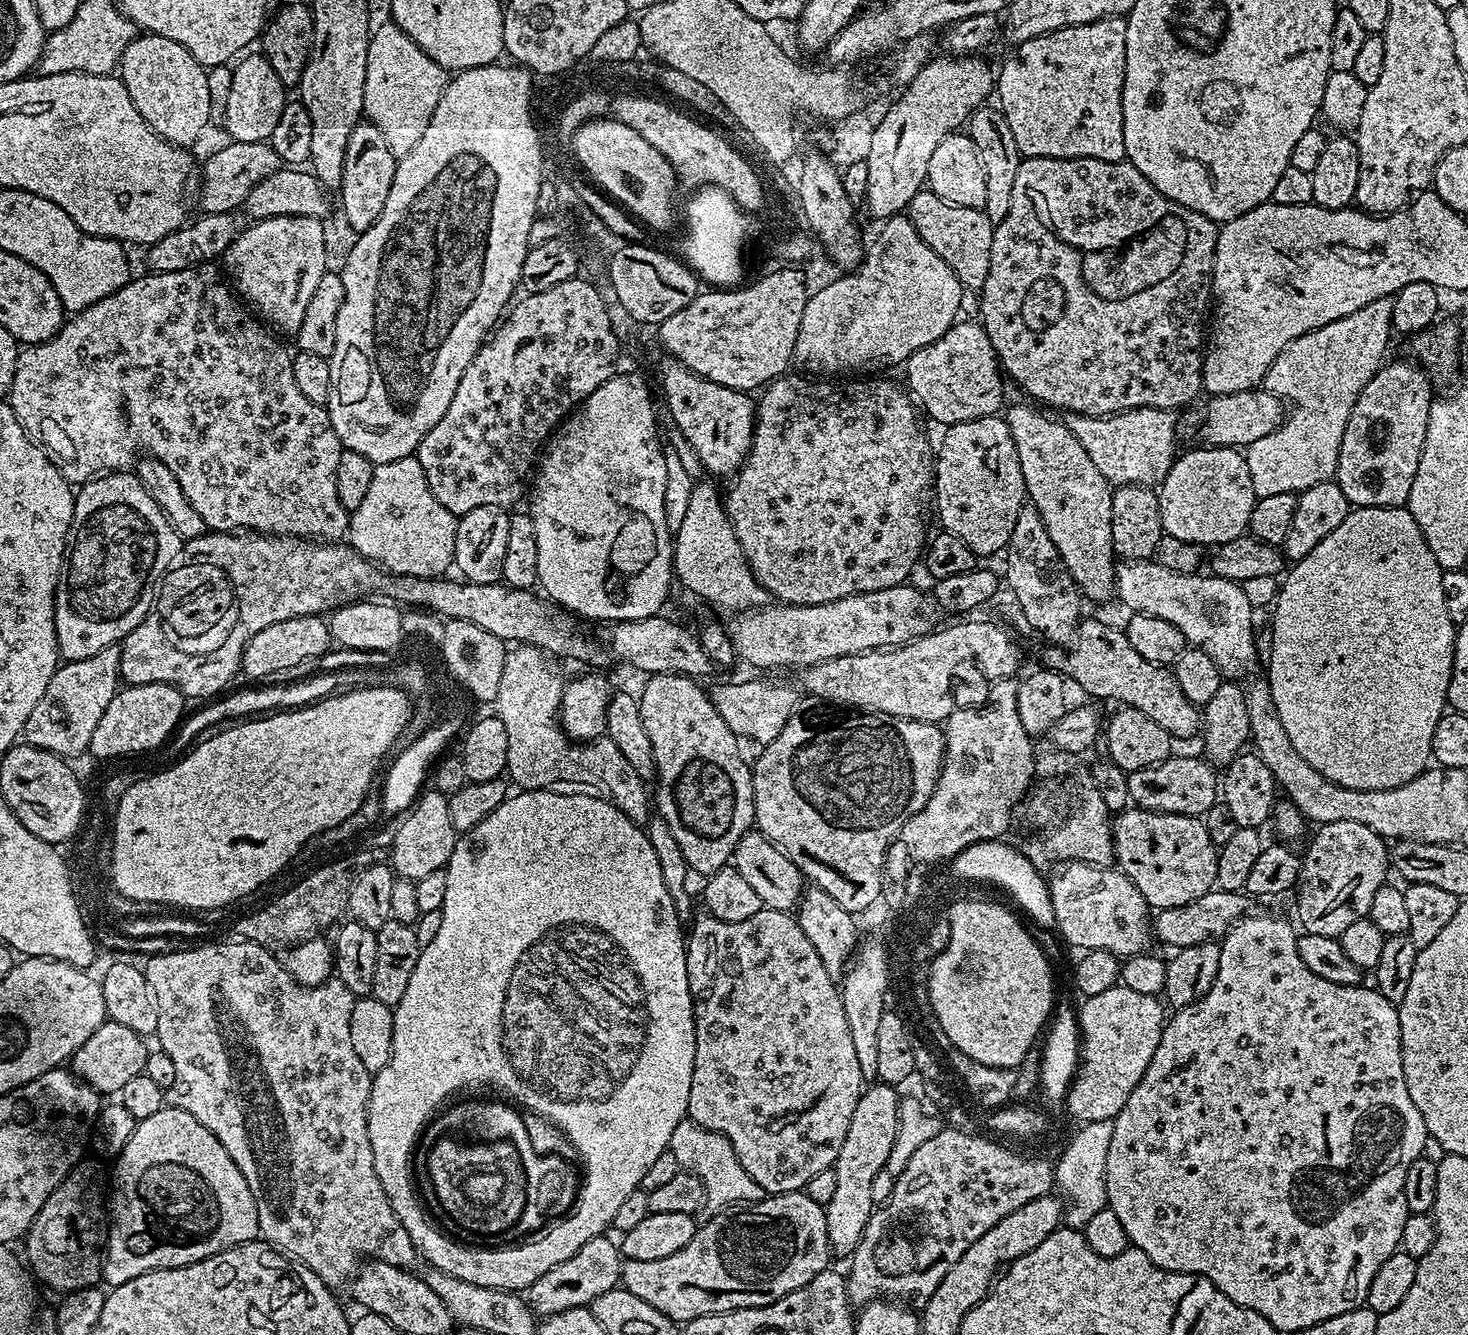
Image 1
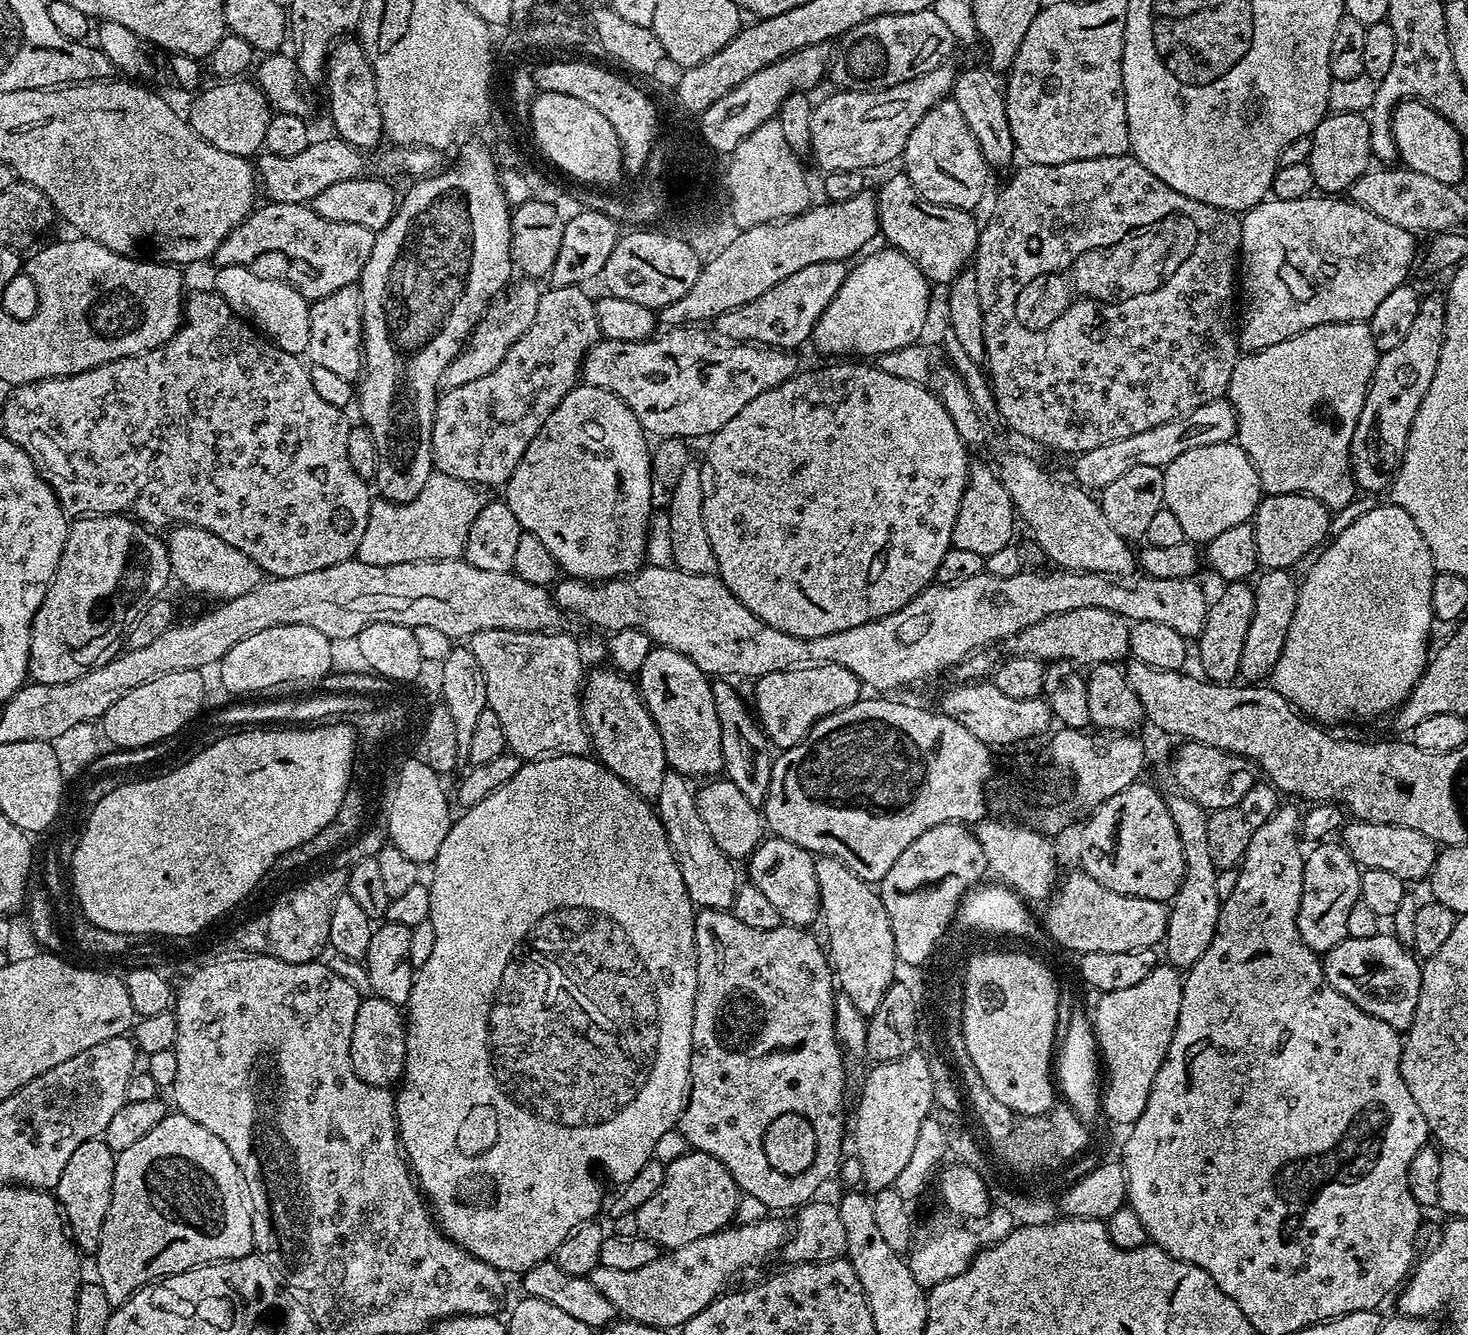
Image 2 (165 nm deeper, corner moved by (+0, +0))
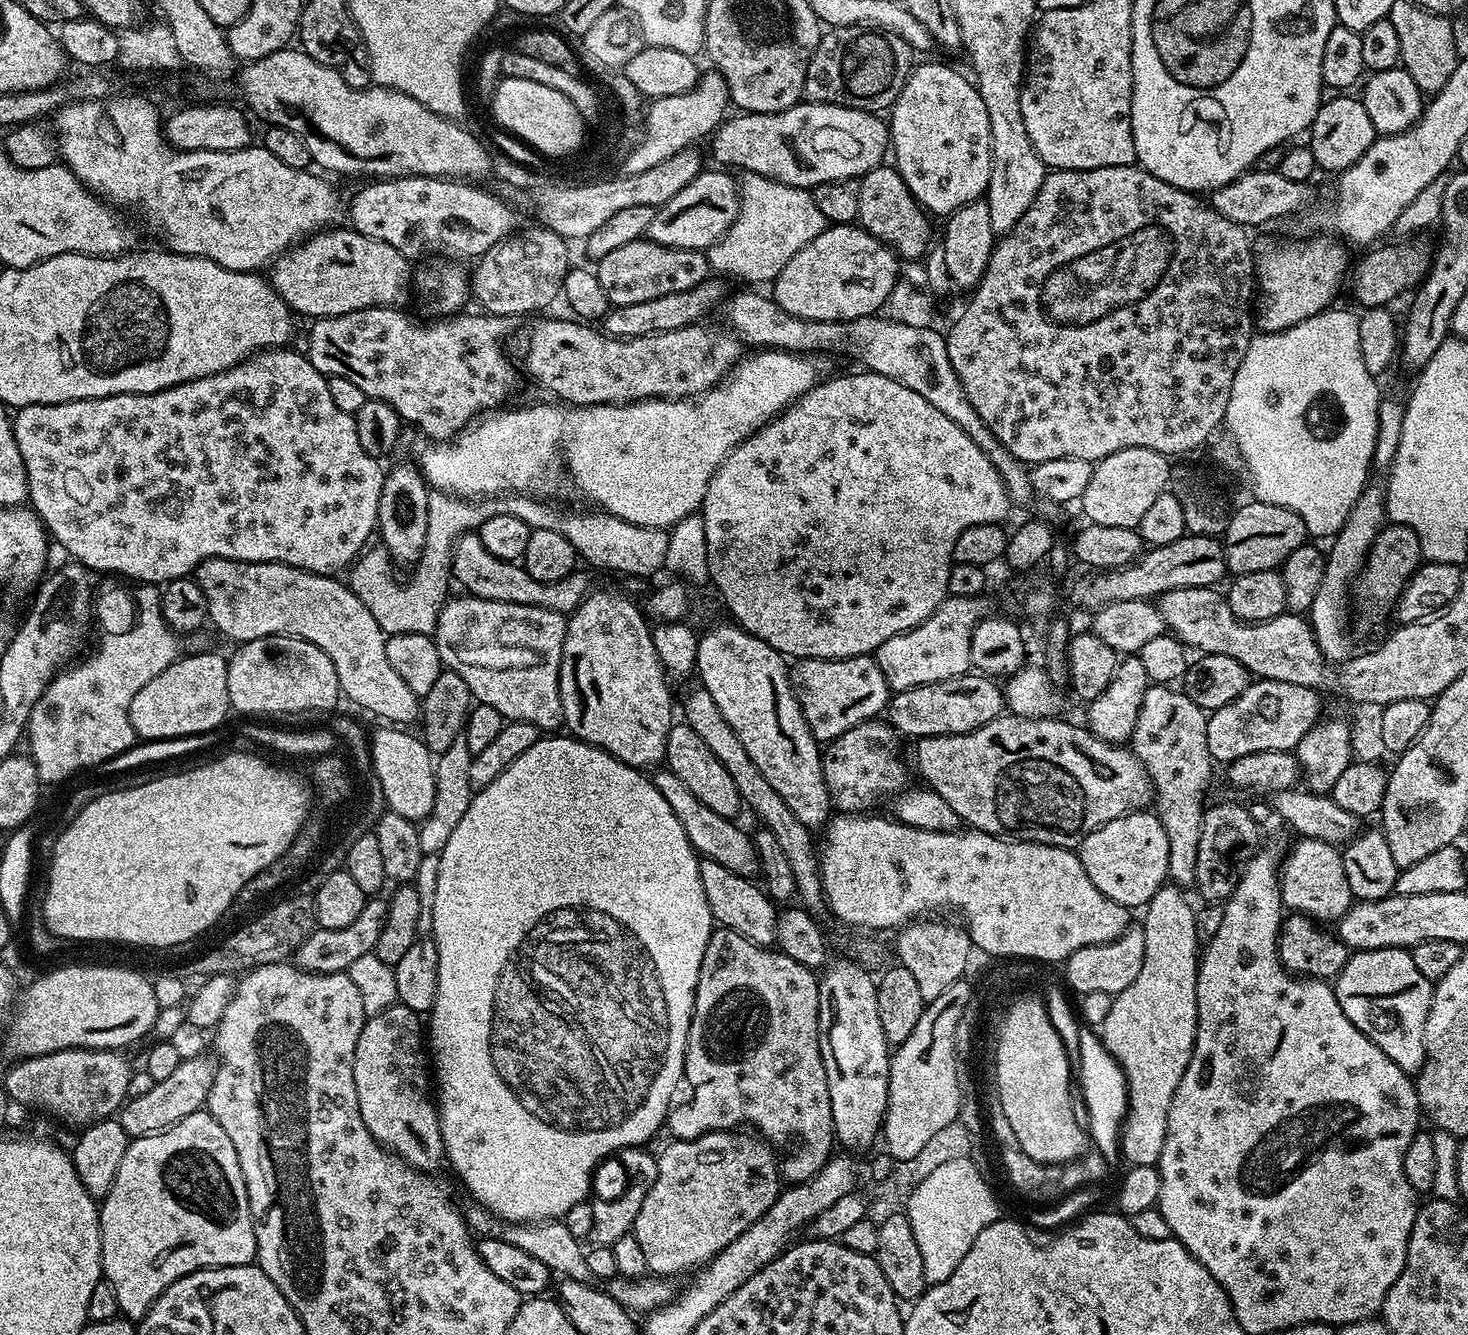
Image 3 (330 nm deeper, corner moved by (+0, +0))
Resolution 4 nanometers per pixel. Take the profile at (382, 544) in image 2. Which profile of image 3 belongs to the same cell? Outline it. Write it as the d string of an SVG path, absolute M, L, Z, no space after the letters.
M433 491L428 497L428 521L426 522L426 540L424 542L424 549L420 555L419 560L414 565L414 571L412 580L416 584L424 584L424 588L403 588L400 584L395 584L392 581L392 571L394 571L394 565L392 559L388 556L388 551L382 546L375 546L376 548L369 547L367 551L356 557L354 563L347 569L346 583L352 592L362 602L362 606L366 606L366 610L370 610L370 614L374 614L374 622L378 622L378 626L388 636L397 636L398 634L424 634L431 635L436 631L436 622L438 620L438 614L440 608L444 605L448 592L448 580L450 584L450 577L452 576L452 548L456 545L456 539L460 537L464 532L470 532L479 529L480 525L486 522L486 518L494 518L498 514L510 514L514 518L522 518L522 522L526 522L526 526L530 529L537 528L538 530L554 530L554 534L562 534L562 538L566 538L566 542L570 542L570 546L574 546L577 557L581 561L584 560L588 564L593 564L596 568L605 568L608 572L621 572L624 576L652 576L656 571L661 571L664 568L664 559L666 558L666 546L668 545L668 532L662 528L647 528L646 526L634 526L634 522L626 522L622 518L612 516L609 512L603 510L588 510L592 512L564 512L554 508L552 505L547 504L549 501L544 498L537 498L531 494L505 494L497 496L495 498L485 499L483 502L473 502L468 498L461 498L458 496L450 496L446 492Z

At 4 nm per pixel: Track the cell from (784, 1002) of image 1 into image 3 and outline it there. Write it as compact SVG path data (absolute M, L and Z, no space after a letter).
M717 927L706 954L702 954L686 1038L684 1080L692 1087L692 1097L688 1104L669 1111L667 1131L675 1139L693 1140L711 1132L747 1126L759 1133L776 1153L781 1181L801 1184L818 1174L834 1152L830 1090L826 1086L818 1034L819 989L820 981L813 969L794 962L785 952L750 942L729 928Z

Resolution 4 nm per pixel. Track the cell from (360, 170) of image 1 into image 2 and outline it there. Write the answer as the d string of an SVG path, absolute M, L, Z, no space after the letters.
M341 38L332 45L326 65L326 85L328 84L328 112L332 115L335 135L350 146L361 150L379 149L380 139L386 136L382 122L382 110L378 106L378 86L374 70L368 56L364 53L363 43L359 39Z

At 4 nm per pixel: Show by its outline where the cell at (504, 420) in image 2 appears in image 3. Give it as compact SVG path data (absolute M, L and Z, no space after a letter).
M396 306L363 308L350 314L317 319L312 332L307 333L308 361L324 376L346 378L349 382L355 382L371 399L385 400L394 406L401 421L408 423L409 420L417 424L432 442L451 440L481 414L509 403L508 392L515 390L521 373L515 363L508 364L509 353L505 341L517 331L517 317L457 314L451 318L436 318L428 322L432 324L424 325L415 324L398 309Z

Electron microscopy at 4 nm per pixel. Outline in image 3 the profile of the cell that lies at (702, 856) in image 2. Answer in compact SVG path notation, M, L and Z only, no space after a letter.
M705 859L700 861L700 877L702 890L706 890L706 902L712 911L713 921L719 927L734 930L742 934L742 938L761 946L775 945L778 908L768 899L767 892L759 883L718 866L718 862Z

